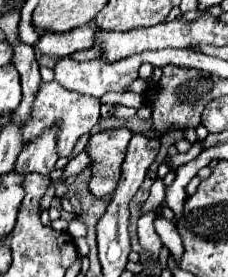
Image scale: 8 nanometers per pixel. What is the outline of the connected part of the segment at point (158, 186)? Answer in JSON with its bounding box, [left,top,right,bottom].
[141,178,165,215]

